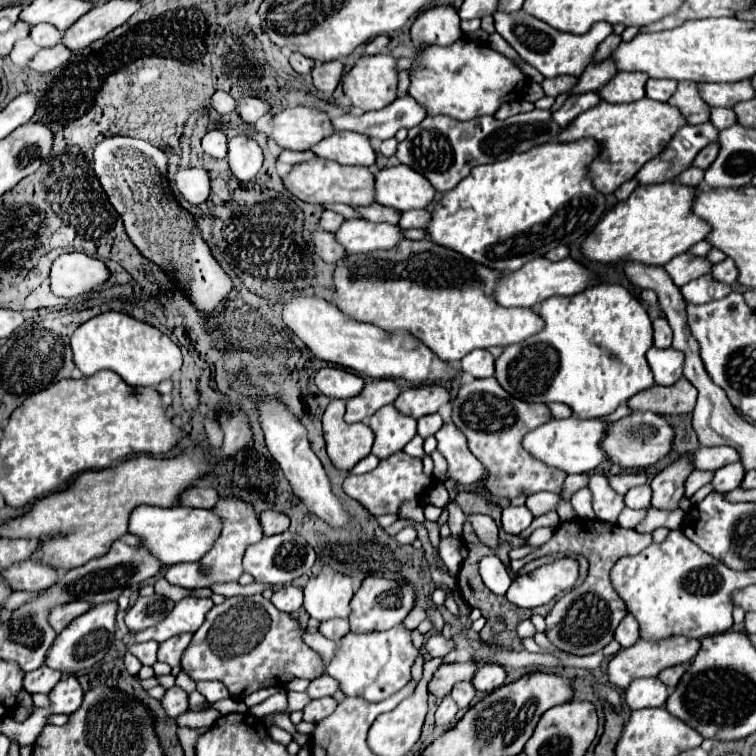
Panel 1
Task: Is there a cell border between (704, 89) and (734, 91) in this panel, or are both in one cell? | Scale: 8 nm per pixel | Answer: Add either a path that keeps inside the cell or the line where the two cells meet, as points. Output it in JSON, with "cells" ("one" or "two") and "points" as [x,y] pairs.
{"cells":"one","points":[[719,88]]}

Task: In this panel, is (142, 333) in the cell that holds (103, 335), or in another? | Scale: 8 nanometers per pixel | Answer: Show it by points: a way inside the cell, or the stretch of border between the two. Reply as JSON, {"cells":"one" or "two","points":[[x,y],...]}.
{"cells":"one","points":[[122,335]]}

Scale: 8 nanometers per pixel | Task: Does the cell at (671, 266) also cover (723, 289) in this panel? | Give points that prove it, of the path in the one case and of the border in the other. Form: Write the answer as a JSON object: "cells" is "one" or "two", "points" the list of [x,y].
{"cells":"two","points":[[680,289],[685,284],[695,280],[695,278],[711,273]]}

